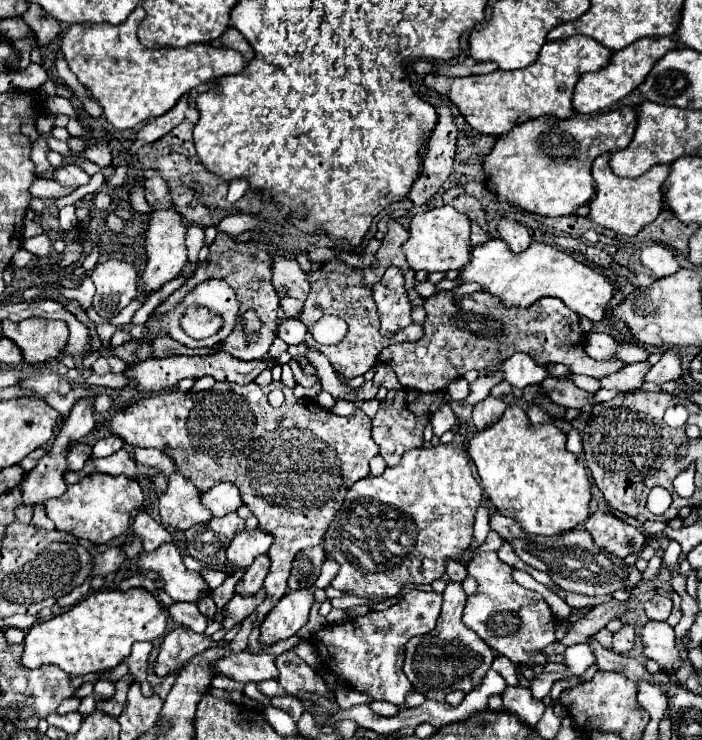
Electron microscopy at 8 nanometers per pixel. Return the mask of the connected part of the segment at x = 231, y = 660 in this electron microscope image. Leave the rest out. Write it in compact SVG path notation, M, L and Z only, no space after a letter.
M233 654L225 660L219 660L217 672L225 674L237 682L249 684L249 682L263 682L269 678L277 678L277 666L275 666L275 656L271 654Z

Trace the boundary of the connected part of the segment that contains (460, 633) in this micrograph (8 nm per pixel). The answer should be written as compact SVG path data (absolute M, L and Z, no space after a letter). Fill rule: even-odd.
M449 582L443 592L443 612L437 626L429 634L415 636L407 642L403 670L413 684L413 690L421 692L427 700L445 700L445 696L453 690L469 692L469 688L477 688L481 676L489 672L491 662L495 660L495 652L461 622L465 600L467 596L461 582Z

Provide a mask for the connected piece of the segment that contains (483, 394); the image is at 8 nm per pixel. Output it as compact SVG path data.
M501 370L489 374L489 376L477 378L477 380L471 384L471 394L469 394L467 400L463 400L463 402L467 402L467 404L477 404L477 402L485 400L485 398L489 396L489 390L491 390L495 384L499 384L503 378L505 378L505 376L503 376Z

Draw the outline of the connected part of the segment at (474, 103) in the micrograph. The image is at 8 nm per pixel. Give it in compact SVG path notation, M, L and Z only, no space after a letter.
M571 36L559 42L547 42L535 64L523 70L495 70L483 76L467 76L467 78L447 78L429 74L425 76L425 84L437 90L441 96L449 96L449 100L459 108L465 120L481 134L503 136L517 124L523 124L531 118L539 116L555 116L559 120L571 118L573 110L573 88L581 74L601 70L611 60L611 50L587 36Z

